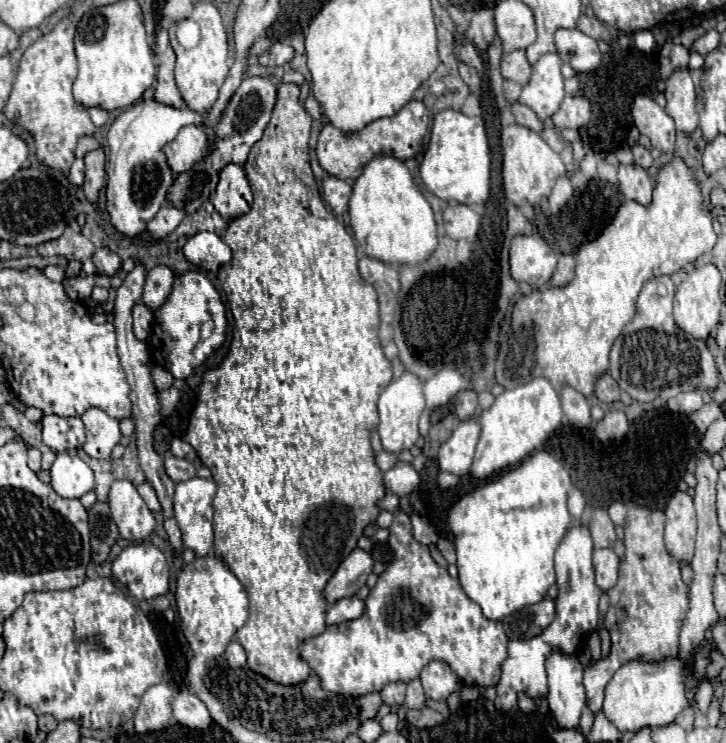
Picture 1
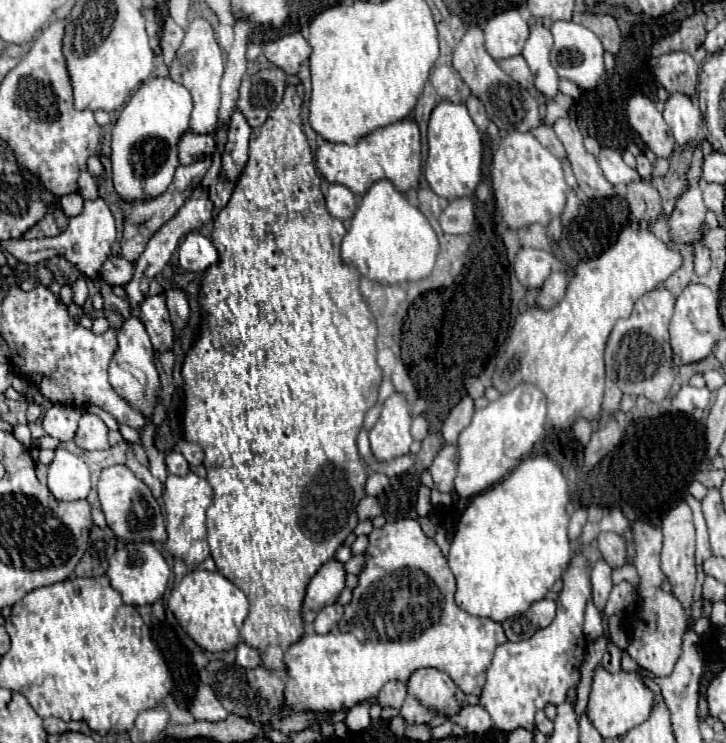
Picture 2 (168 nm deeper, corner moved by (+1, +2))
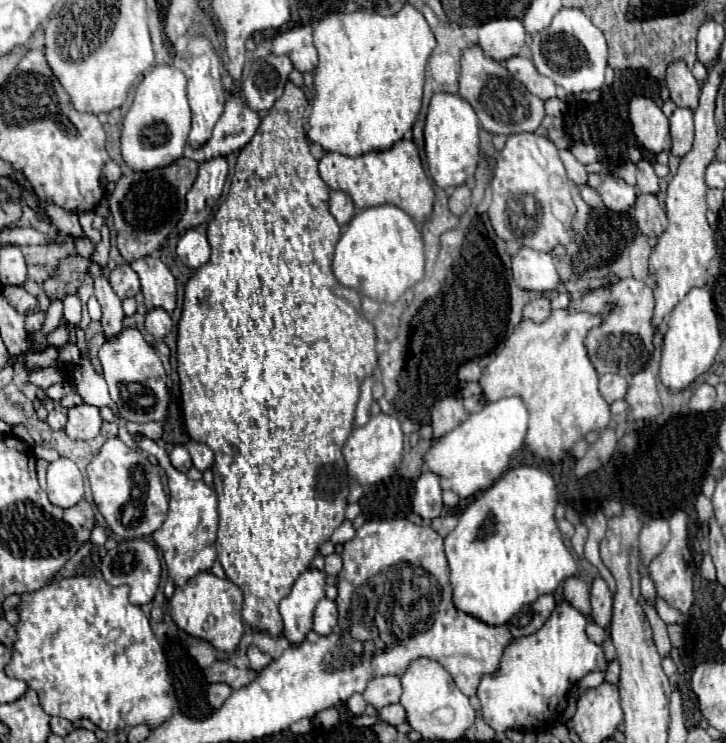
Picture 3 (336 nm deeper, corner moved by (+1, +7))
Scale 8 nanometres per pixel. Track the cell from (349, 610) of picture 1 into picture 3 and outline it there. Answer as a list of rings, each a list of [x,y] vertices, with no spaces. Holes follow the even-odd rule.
[[[321,599],[315,607],[313,617],[313,631],[319,635],[331,635],[333,627],[337,625],[337,607],[331,599]]]

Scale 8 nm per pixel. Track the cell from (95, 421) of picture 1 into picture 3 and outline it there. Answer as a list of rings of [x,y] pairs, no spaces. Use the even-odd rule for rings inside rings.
[[[81,403],[81,405],[69,409],[69,419],[67,419],[67,425],[65,425],[65,433],[71,439],[89,441],[89,439],[99,435],[101,423],[103,423],[103,419],[99,415],[99,409],[93,407],[93,405]]]

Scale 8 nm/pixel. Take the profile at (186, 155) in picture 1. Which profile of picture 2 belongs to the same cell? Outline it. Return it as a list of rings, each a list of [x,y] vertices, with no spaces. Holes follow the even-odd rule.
[[[187,132],[183,138],[179,138],[179,162],[181,164],[193,164],[199,158],[205,158],[207,154],[215,152],[217,142],[213,134],[195,134]]]

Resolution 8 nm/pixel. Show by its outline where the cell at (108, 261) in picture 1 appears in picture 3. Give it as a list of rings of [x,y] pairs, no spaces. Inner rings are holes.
[[[129,263],[115,267],[115,269],[111,271],[109,283],[111,283],[113,291],[119,295],[119,299],[135,297],[135,295],[141,291],[141,287],[139,287],[139,277],[137,277],[137,273],[131,269]]]

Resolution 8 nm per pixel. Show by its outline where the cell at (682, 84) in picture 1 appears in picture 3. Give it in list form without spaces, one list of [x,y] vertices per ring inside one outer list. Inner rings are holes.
[[[681,107],[675,109],[675,113],[669,117],[669,123],[673,139],[671,153],[681,159],[693,145],[693,111]]]

